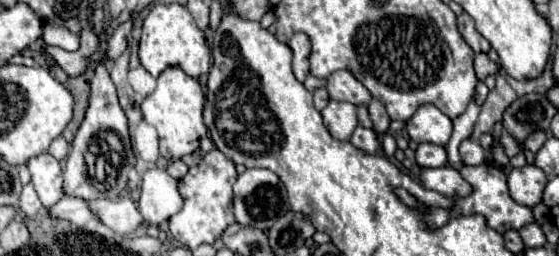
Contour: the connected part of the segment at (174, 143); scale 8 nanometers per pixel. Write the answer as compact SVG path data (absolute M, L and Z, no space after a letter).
M167 67L159 75L157 89L143 101L141 111L145 121L157 129L161 155L165 159L181 159L199 147L199 139L207 135L207 127L203 123L203 105L205 95L199 81L189 77L181 67Z

